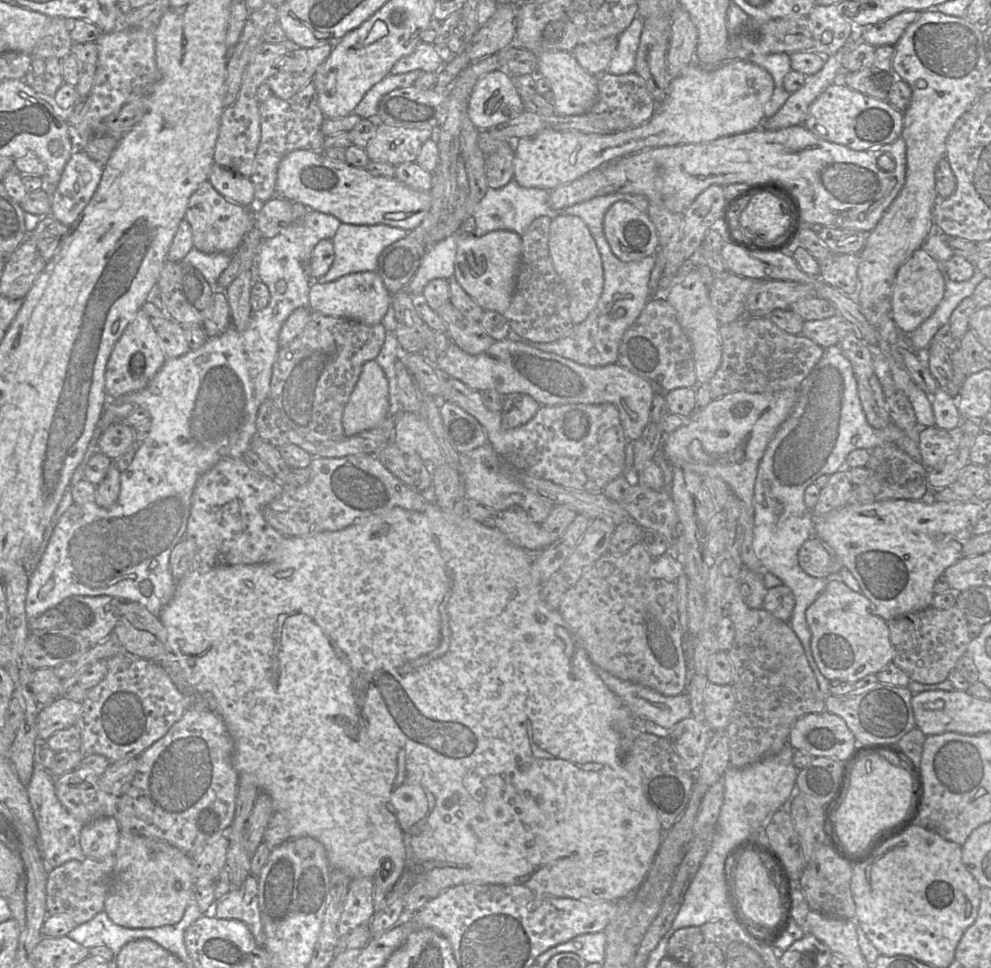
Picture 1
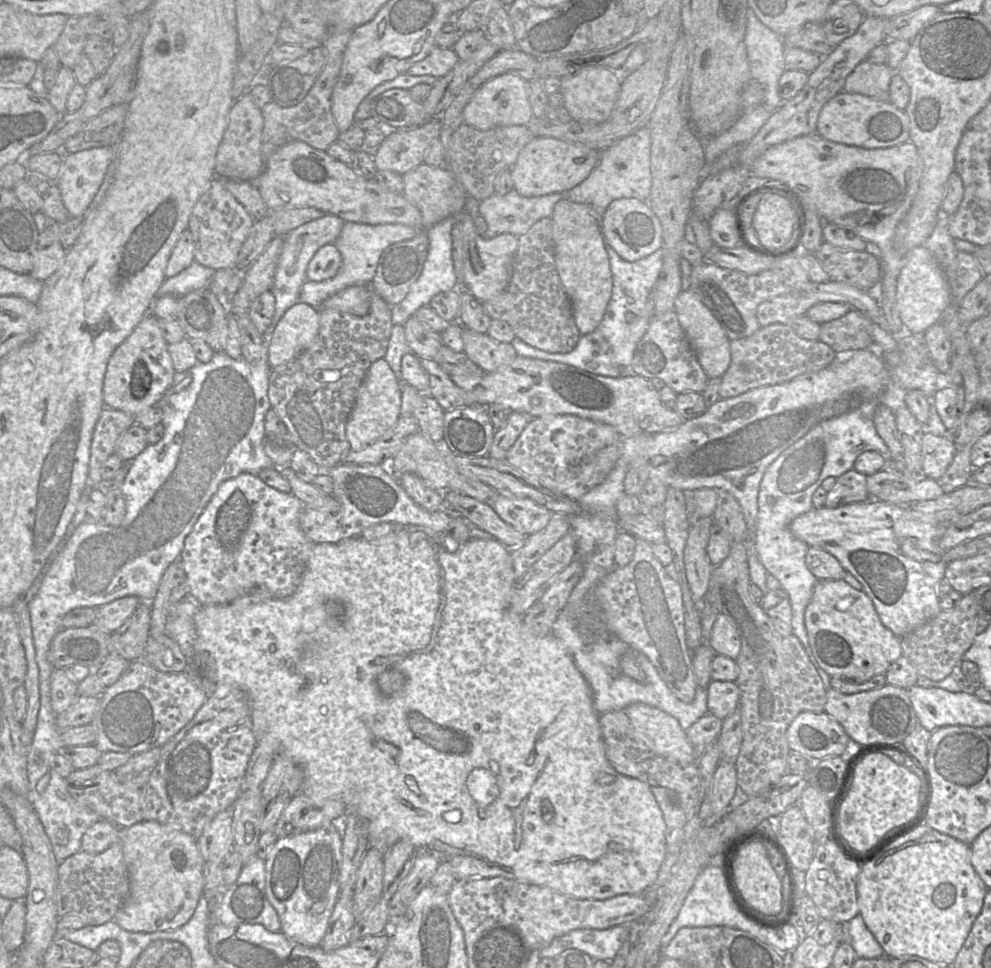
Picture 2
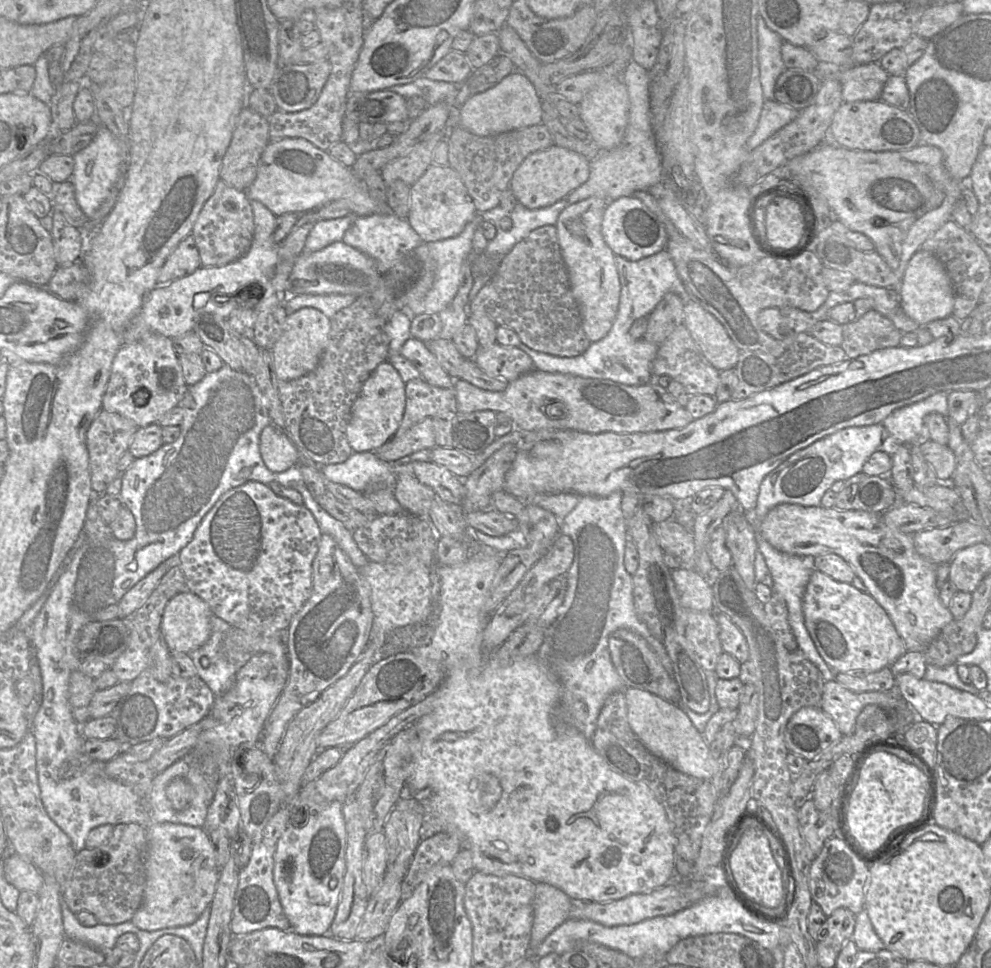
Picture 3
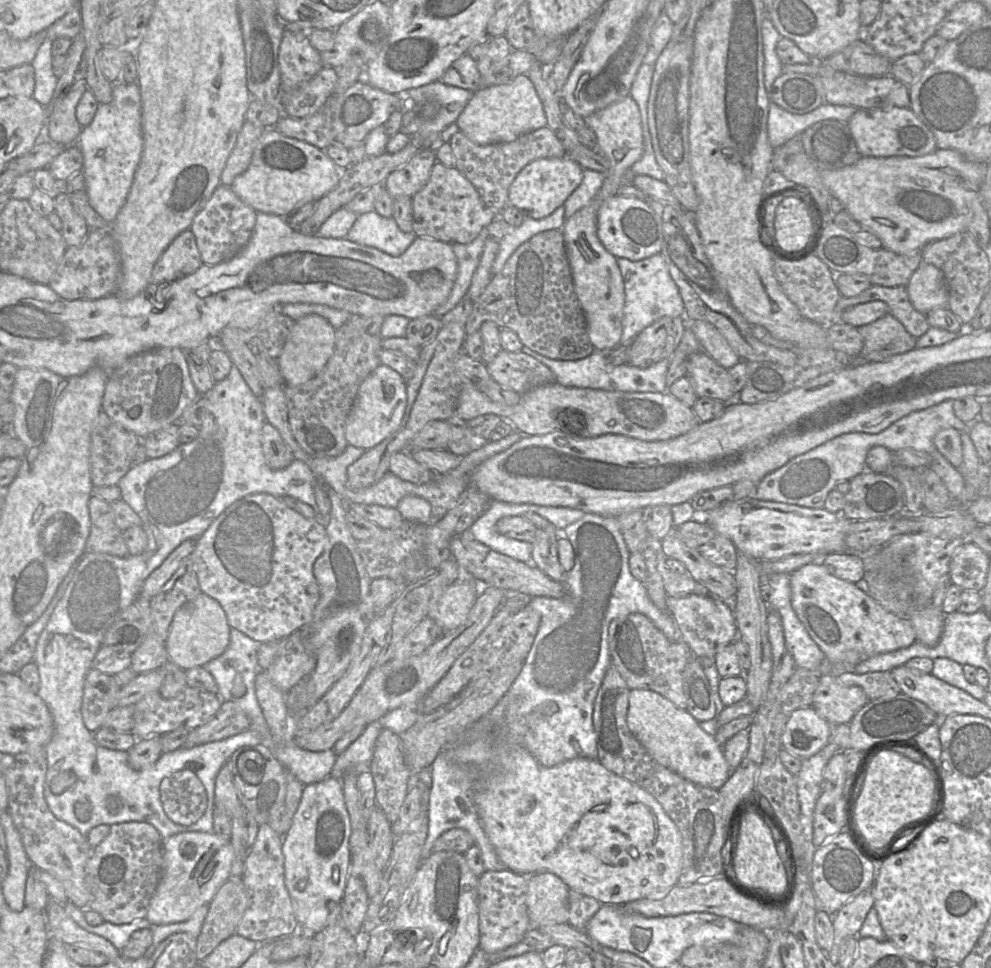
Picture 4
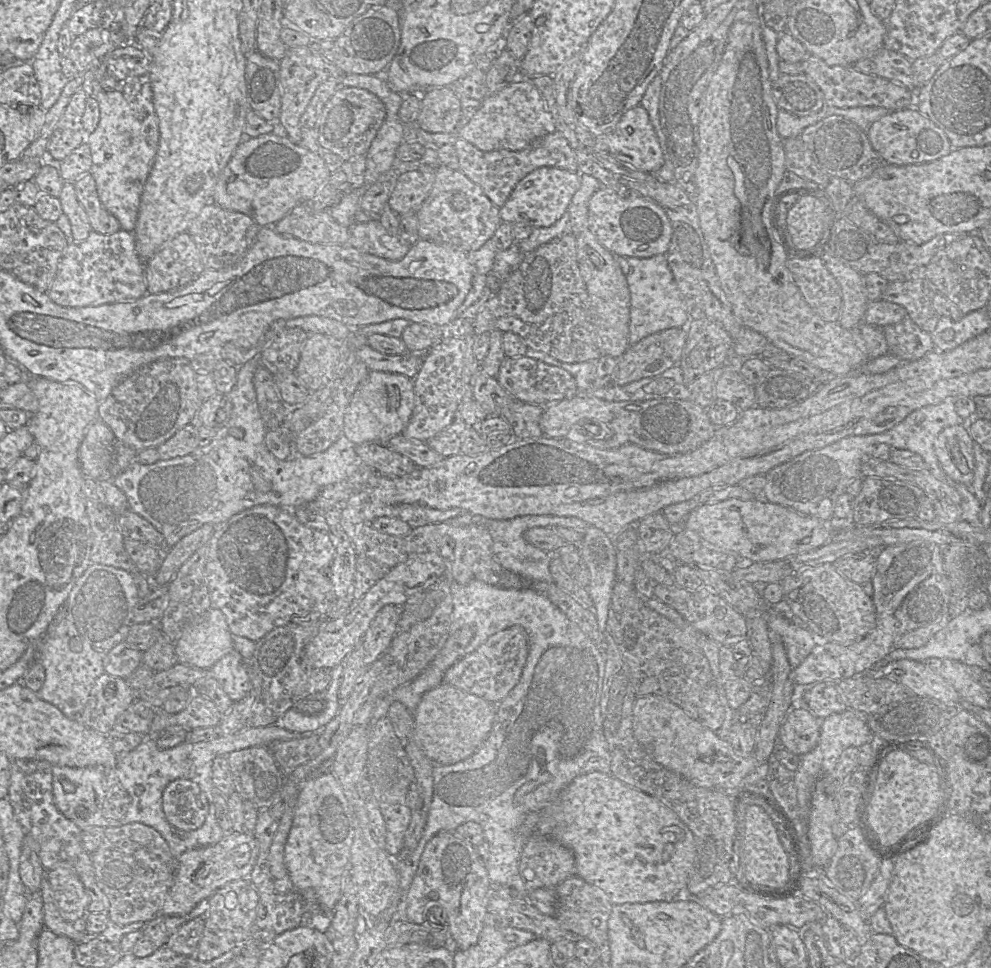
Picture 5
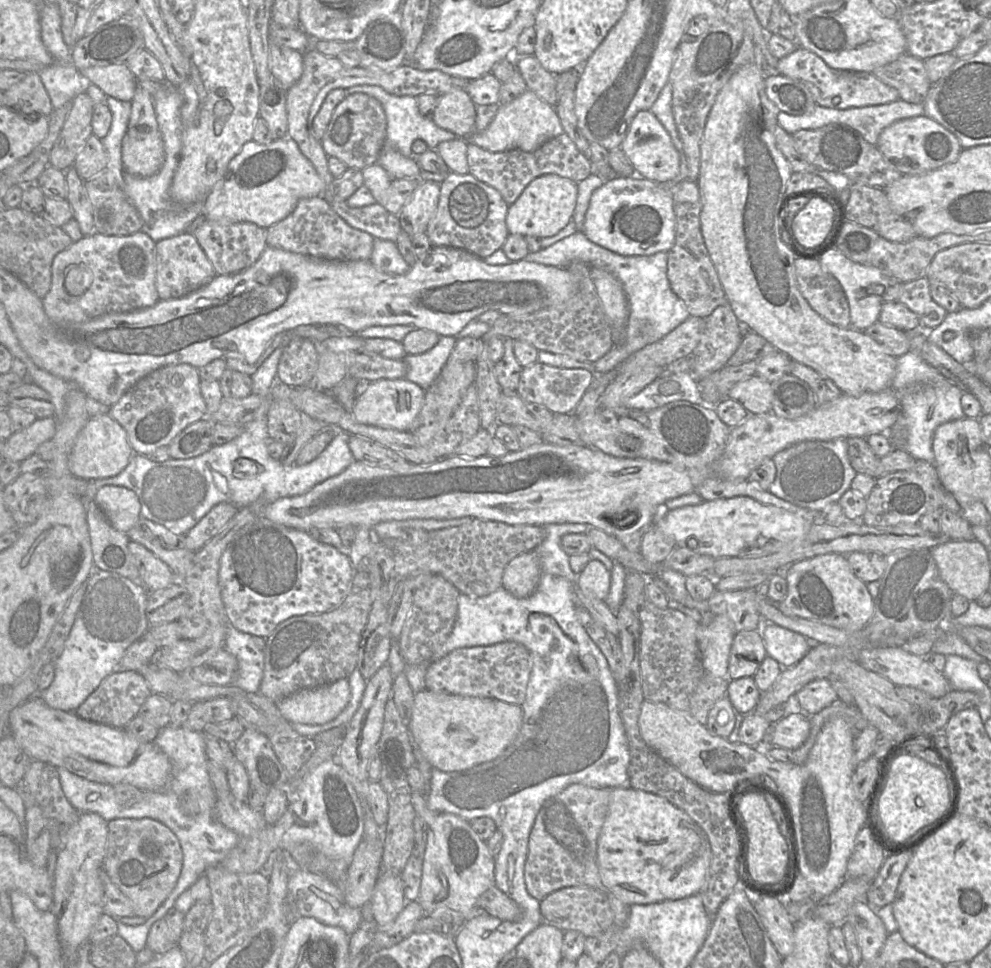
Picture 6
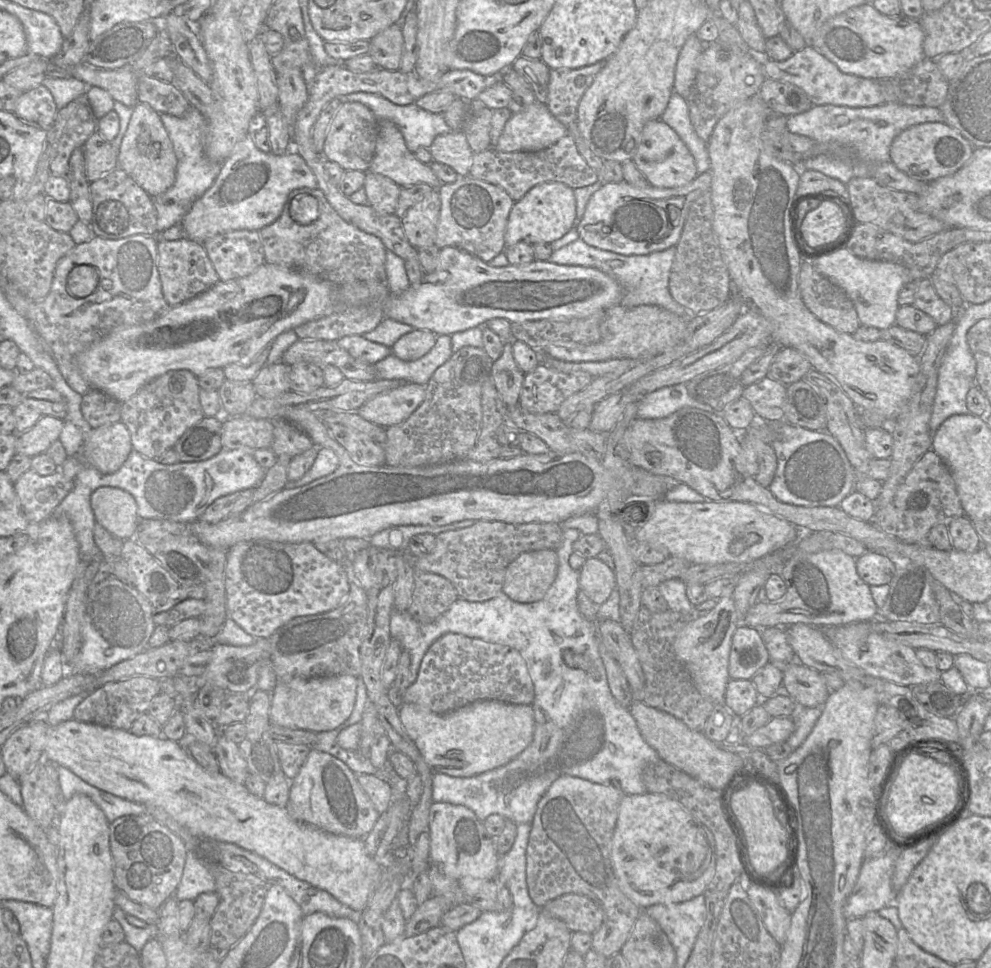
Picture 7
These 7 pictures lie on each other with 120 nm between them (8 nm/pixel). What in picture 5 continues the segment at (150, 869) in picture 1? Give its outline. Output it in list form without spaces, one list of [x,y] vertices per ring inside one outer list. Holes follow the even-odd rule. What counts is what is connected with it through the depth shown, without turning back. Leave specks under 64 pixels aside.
[[[226,832],[218,843],[186,851],[177,859],[174,883],[161,908],[160,915],[185,915],[203,899],[224,885],[248,877],[258,858],[257,839],[253,833]]]

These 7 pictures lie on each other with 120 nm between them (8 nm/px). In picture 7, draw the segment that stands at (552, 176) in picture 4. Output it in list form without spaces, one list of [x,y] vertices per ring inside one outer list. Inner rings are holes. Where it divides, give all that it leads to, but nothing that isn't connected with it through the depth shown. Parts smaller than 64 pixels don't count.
[[[546,182],[534,186],[518,202],[515,202],[505,230],[506,247],[519,242],[550,244],[568,233],[576,222],[576,201],[573,189],[559,183]]]

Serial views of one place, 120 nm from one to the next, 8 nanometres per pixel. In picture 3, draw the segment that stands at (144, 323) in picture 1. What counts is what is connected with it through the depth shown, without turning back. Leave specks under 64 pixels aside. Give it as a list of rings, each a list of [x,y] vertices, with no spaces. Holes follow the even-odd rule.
[[[152,331],[145,333],[135,342],[123,344],[112,361],[110,377],[102,399],[102,409],[118,413],[132,420],[138,427],[156,423],[165,412],[178,405],[188,388],[178,356],[171,338]]]

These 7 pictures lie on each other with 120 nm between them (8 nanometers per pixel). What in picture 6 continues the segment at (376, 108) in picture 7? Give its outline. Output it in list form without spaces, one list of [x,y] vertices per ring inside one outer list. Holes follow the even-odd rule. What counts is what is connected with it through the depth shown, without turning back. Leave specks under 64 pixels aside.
[[[368,84],[355,85],[345,90],[346,96],[361,92],[376,98],[382,104],[387,121],[385,145],[395,148],[405,157],[415,159],[416,154],[412,152],[412,144],[417,139],[423,140],[429,149],[435,149],[443,141],[458,138],[454,133],[438,127],[431,117],[423,116],[419,112],[416,97],[393,95],[378,85]]]

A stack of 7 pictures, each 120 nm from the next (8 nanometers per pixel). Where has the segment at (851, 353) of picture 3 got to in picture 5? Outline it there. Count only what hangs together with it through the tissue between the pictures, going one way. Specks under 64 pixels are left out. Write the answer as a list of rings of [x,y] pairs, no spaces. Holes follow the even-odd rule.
[[[909,317],[885,326],[882,332],[888,345],[888,354],[902,362],[915,361],[935,350],[931,333],[921,330]]]

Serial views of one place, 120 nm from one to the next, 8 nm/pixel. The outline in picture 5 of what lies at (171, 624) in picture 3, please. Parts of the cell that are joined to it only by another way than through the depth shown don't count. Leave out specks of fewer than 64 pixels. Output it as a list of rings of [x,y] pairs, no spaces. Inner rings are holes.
[[[214,607],[187,625],[174,645],[179,662],[201,669],[210,669],[234,649],[226,617]]]

